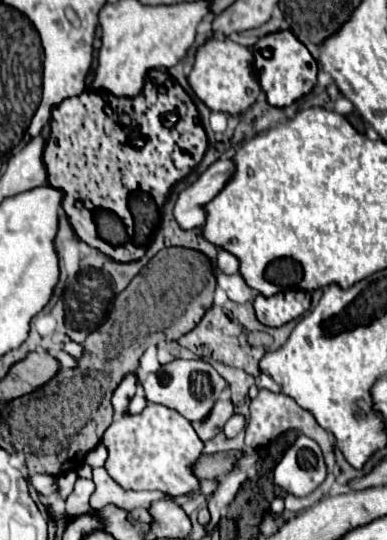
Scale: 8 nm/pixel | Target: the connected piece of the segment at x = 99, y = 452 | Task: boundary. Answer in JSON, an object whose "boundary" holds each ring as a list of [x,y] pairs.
{"boundary":[[[99,444],[95,449],[93,449],[91,452],[89,452],[89,454],[87,454],[84,461],[93,468],[96,468],[103,466],[106,459],[107,450],[102,444]]]}

